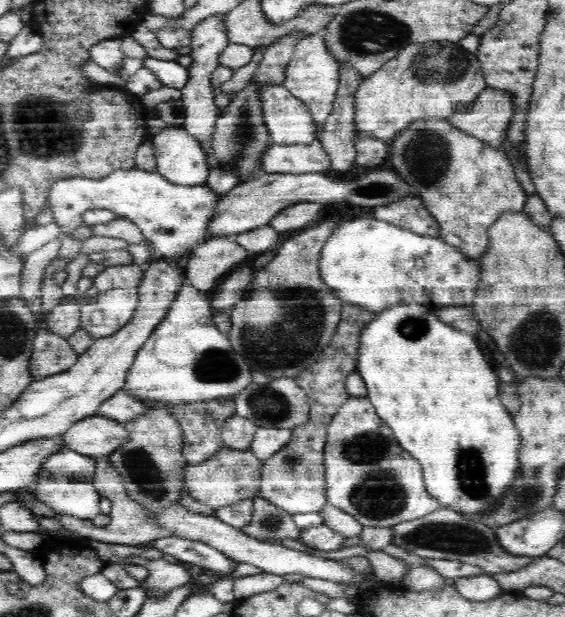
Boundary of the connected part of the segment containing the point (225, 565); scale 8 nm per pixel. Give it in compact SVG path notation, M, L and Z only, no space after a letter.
M172 535L137 546L139 548L150 546L150 548L162 551L164 554L172 554L176 559L183 562L222 574L234 572L236 566L238 566L237 560L228 558L228 556L216 550L216 548L208 546L208 544L178 539Z

